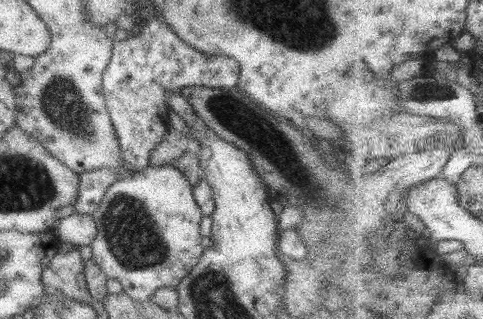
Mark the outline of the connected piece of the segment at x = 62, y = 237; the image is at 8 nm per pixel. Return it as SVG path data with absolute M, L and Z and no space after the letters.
M73 212L57 219L57 227L52 231L60 242L69 242L79 248L91 244L96 235L96 226L92 215Z

